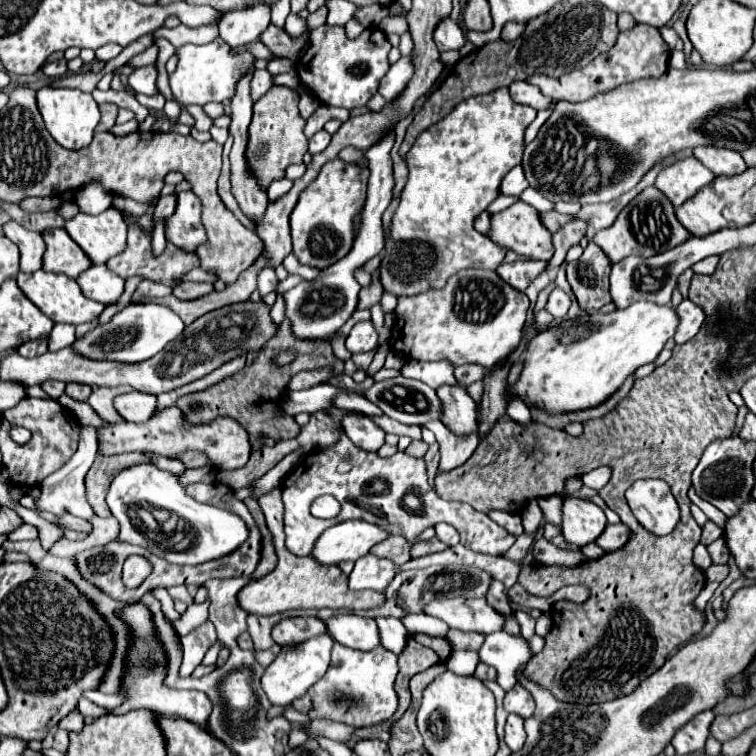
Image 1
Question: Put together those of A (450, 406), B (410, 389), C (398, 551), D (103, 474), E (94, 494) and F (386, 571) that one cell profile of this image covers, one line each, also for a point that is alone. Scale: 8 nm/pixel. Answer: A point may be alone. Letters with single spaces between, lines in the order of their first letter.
A
B
C
D E
F

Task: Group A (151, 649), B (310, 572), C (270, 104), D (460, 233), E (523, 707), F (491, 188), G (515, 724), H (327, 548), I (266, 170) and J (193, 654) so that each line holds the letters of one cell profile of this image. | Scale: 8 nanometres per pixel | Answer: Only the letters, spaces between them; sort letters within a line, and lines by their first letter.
A
B
C I
D F
E
G
H
J

